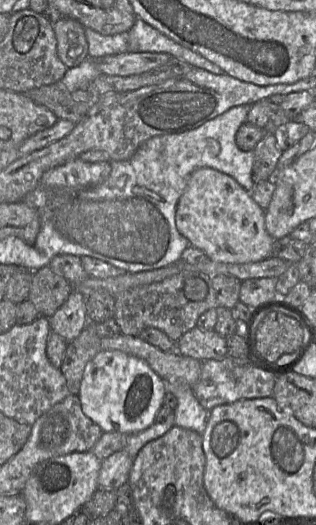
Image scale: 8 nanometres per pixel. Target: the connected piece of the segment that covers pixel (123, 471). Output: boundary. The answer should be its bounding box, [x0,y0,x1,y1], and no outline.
[98,450,134,490]

